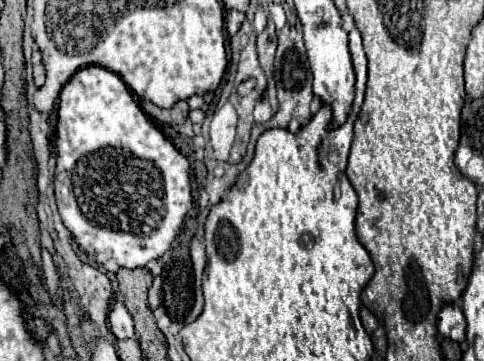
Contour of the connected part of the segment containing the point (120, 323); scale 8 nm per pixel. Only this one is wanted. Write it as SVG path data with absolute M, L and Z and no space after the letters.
M119 298L111 304L111 310L107 314L107 324L109 324L109 330L115 334L117 340L125 340L129 336L135 336L133 320L131 320L127 308L123 306L123 302Z

